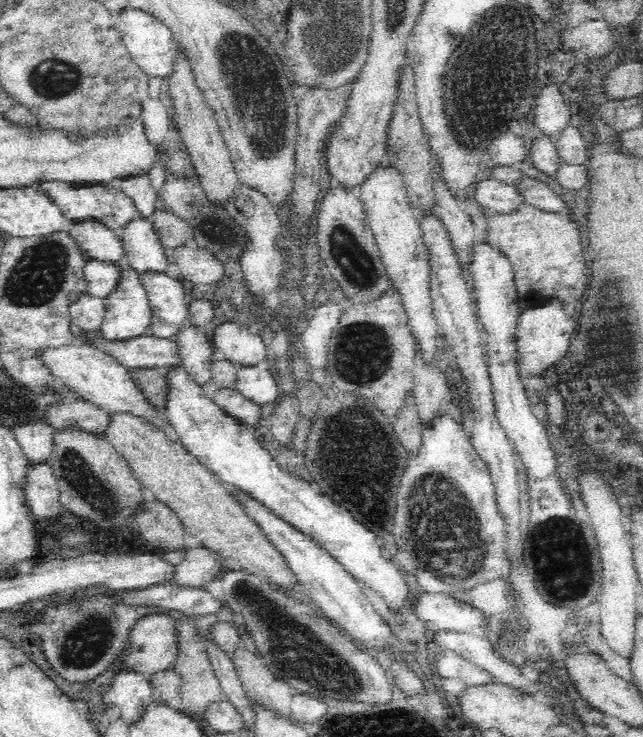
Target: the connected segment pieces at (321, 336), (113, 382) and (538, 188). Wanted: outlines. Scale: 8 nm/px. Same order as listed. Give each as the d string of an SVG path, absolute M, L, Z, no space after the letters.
M339 290L326 298L322 306L310 312L309 326L301 335L300 345L308 362L308 369L314 374L312 379L321 381L326 373L326 356L333 328L340 322L341 314L350 304L350 297Z
M77 344L47 349L43 353L44 365L50 367L60 385L78 393L84 399L112 413L128 413L145 420L150 426L162 432L170 430L164 409L156 407L132 378L131 369L120 364L110 353L92 344Z
M526 175L516 184L516 189L520 189L520 193L524 194L526 203L540 210L561 214L569 212L568 202L562 196L558 196L546 182Z

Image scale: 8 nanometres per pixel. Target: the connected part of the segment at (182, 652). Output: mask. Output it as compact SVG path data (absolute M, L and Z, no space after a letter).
M177 618L180 623L178 628L179 640L179 654L176 662L174 662L172 669L182 675L182 684L179 688L179 694L176 702L179 703L183 711L187 711L189 715L195 715L203 718L213 702L220 702L225 699L220 679L214 673L211 658L205 650L205 644L202 637L199 635L197 628L191 623L188 624L188 618Z

